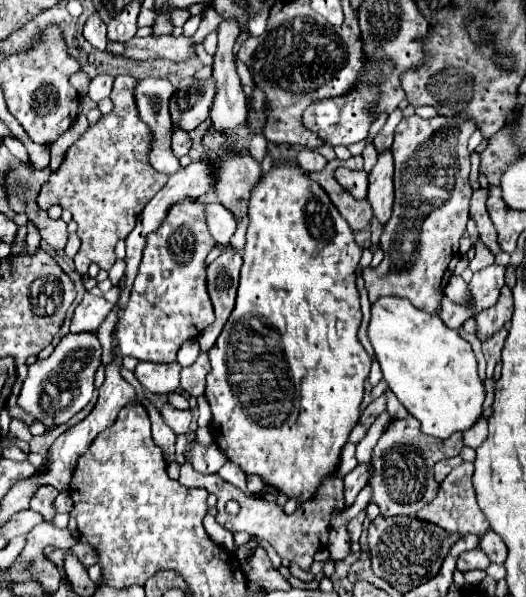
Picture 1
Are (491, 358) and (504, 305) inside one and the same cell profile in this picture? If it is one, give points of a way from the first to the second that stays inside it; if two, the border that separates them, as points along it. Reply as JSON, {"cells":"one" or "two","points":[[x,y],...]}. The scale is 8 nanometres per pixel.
{"cells":"two","points":[[483,343],[487,342],[490,338],[492,338],[492,336],[494,336],[494,334],[496,334],[496,332],[499,332],[504,327]]}

